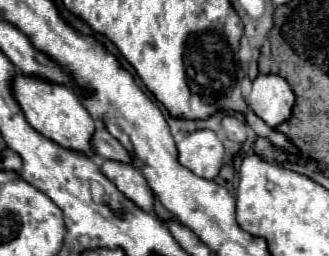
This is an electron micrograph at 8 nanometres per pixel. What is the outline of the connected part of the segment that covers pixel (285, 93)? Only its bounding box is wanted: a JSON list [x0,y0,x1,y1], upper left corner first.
[246,75,294,127]

